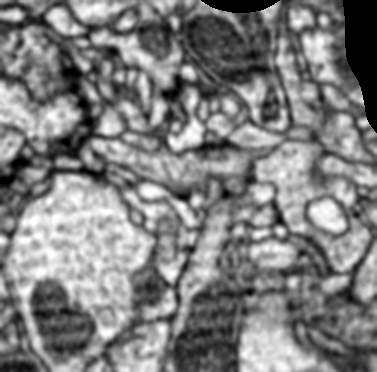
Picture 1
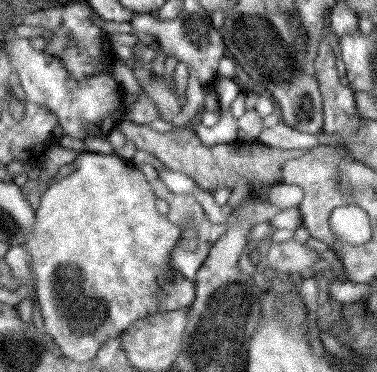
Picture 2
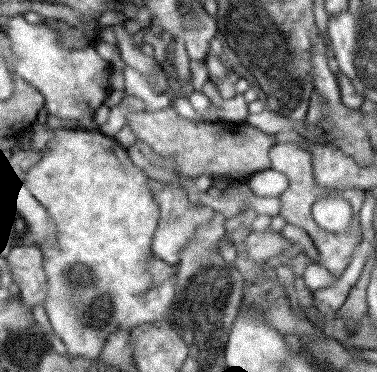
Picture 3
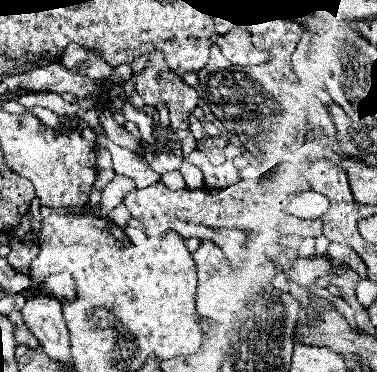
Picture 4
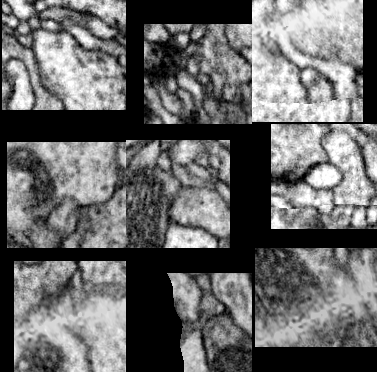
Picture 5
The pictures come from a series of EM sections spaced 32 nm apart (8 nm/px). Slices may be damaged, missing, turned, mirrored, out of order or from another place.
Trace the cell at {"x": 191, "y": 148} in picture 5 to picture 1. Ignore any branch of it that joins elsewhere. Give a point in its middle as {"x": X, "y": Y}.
{"x": 273, "y": 253}

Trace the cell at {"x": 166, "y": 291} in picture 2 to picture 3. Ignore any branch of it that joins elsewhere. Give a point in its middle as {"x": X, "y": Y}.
{"x": 161, "y": 272}

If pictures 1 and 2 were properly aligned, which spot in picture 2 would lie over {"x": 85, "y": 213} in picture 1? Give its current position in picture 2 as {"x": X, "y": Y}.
{"x": 110, "y": 198}

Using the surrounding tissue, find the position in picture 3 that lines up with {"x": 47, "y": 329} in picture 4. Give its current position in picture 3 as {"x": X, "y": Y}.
{"x": 28, "y": 279}

